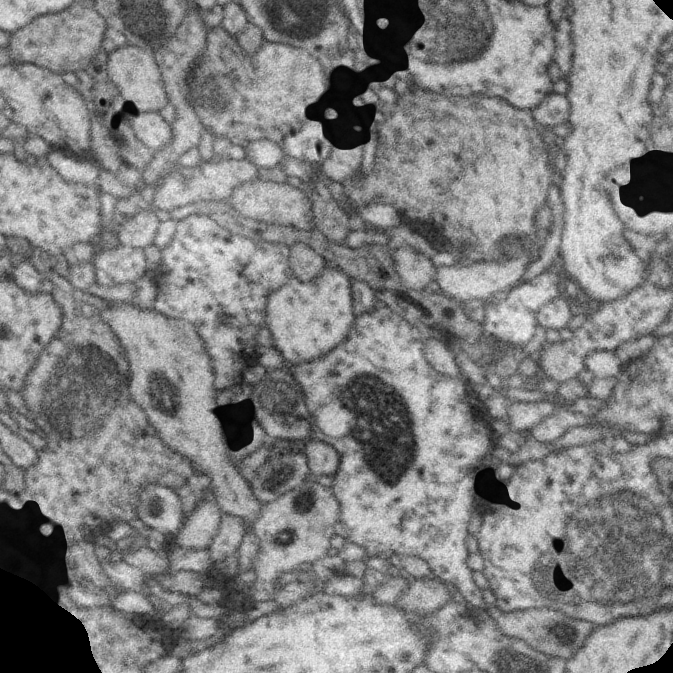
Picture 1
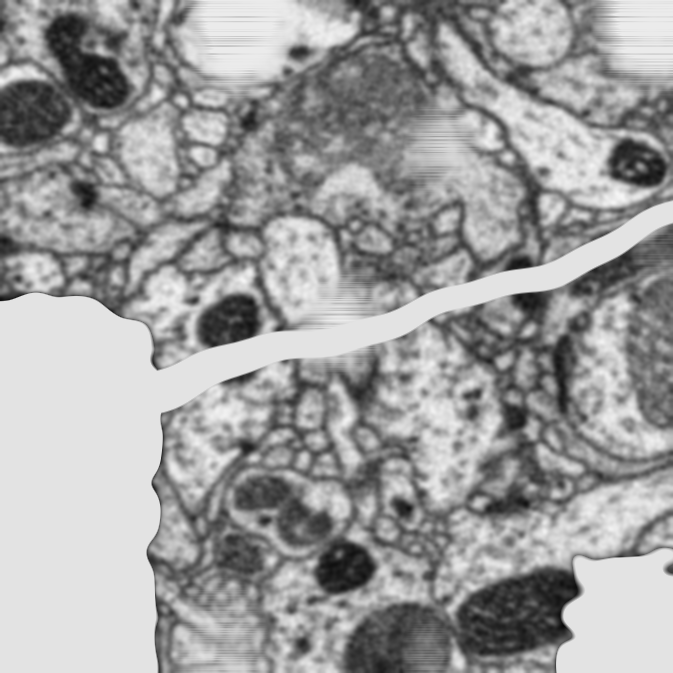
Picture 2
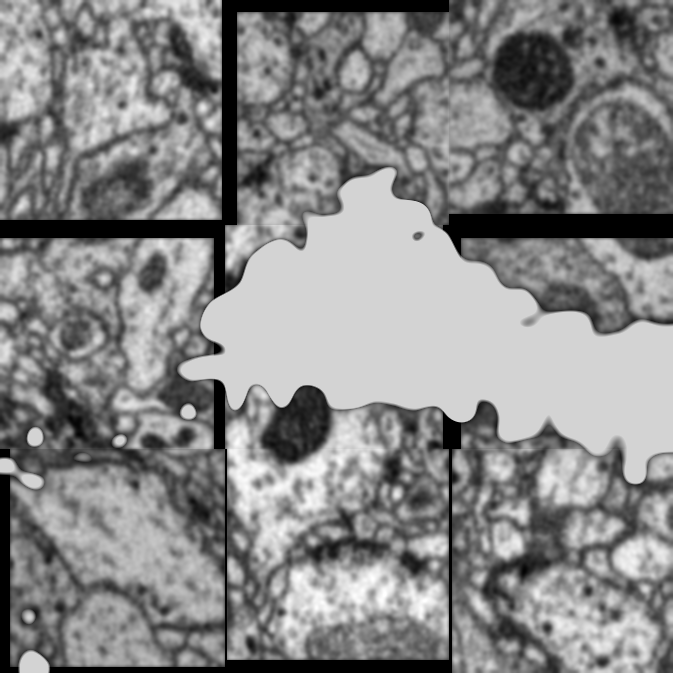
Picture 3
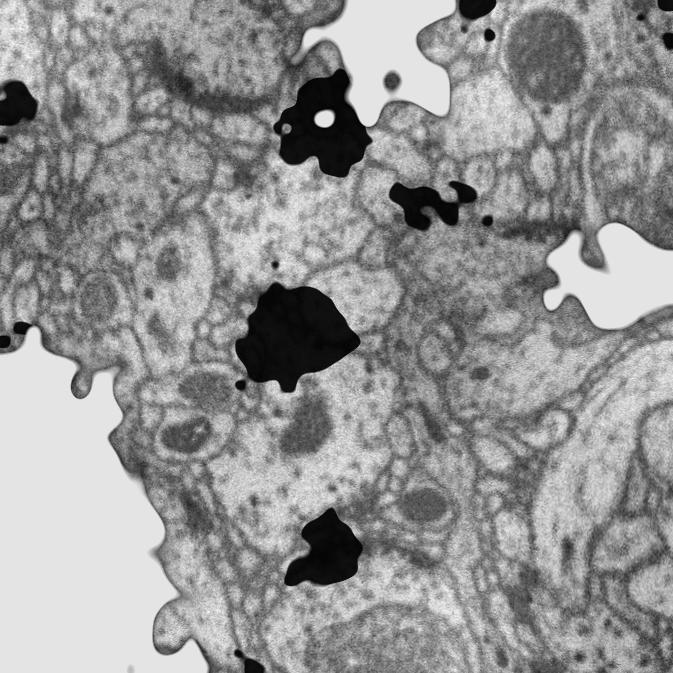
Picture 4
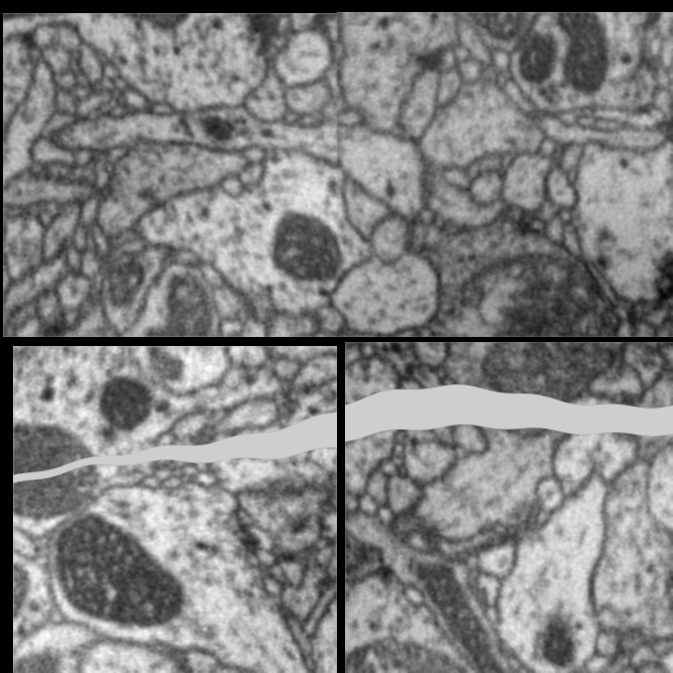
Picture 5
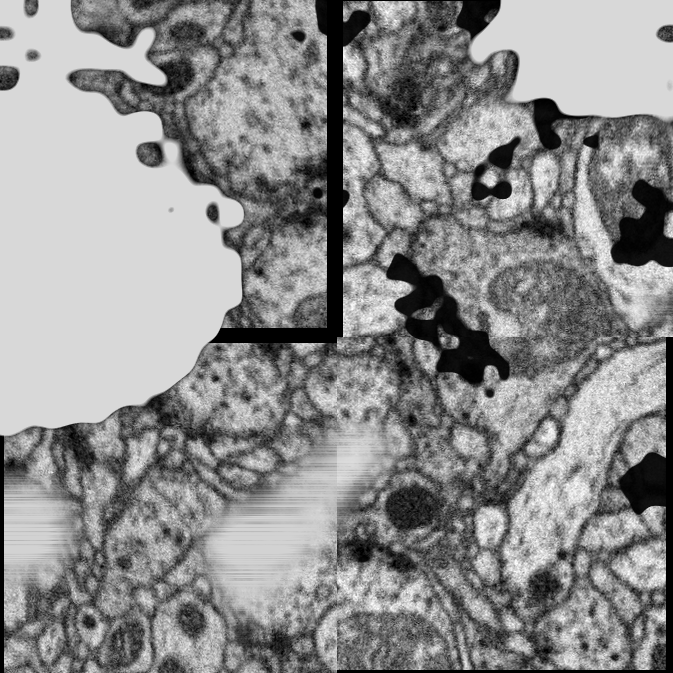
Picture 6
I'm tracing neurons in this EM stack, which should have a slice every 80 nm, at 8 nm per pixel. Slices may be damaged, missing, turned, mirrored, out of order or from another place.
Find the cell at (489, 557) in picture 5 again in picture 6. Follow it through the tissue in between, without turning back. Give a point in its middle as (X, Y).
(491, 525)

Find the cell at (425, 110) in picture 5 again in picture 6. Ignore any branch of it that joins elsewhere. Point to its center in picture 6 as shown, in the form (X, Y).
(419, 170)

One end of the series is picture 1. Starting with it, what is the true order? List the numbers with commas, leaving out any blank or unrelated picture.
1, 3, 4, 6, 2, 5

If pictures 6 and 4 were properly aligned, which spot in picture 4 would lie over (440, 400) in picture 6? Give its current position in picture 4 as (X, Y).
(442, 401)

